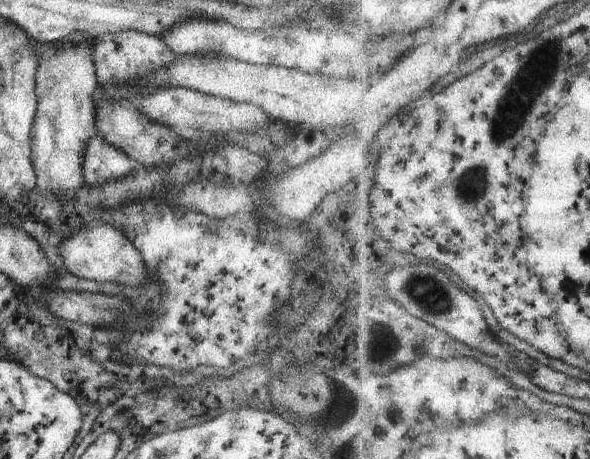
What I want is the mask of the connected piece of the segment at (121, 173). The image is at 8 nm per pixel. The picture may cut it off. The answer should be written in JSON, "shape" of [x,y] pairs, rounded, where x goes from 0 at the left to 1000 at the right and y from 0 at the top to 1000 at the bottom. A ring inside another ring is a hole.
{"shape":[[[161,285],[161,294],[147,307],[141,340],[141,394],[144,407],[153,410],[164,399],[169,410],[171,399],[197,394],[212,388],[231,375],[236,359],[231,349],[212,340],[205,329],[195,327],[185,312],[180,312]]]}

